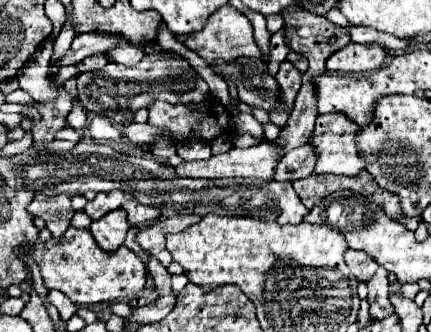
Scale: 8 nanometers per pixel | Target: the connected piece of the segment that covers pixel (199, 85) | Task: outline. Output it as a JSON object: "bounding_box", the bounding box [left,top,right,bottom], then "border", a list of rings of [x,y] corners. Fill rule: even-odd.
{"bounding_box":[77,53,209,127],"border":[[[149,53],[135,67],[107,63],[99,71],[85,71],[77,77],[79,101],[87,113],[101,115],[117,127],[129,127],[137,109],[151,101],[163,99],[167,103],[201,103],[209,97],[209,85],[185,61],[175,61],[161,53]],[[131,113],[131,115],[129,115]]]}

